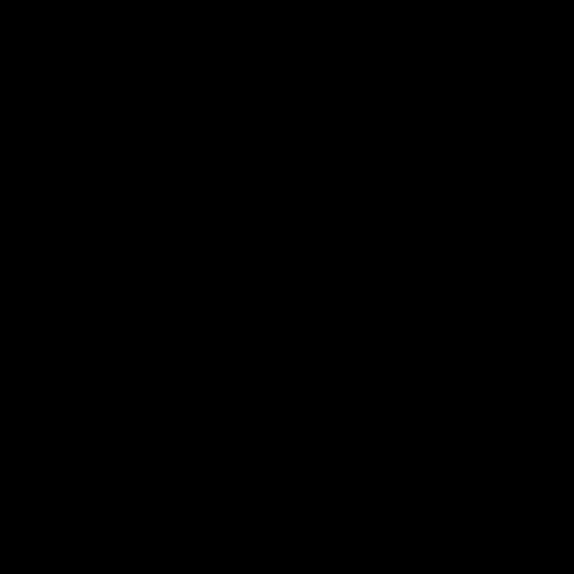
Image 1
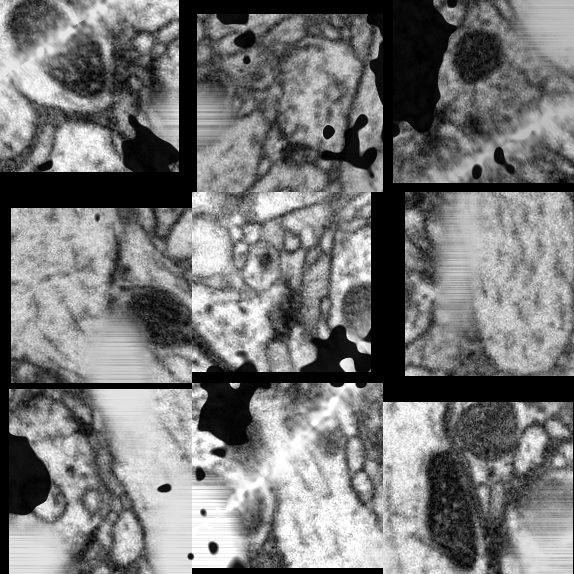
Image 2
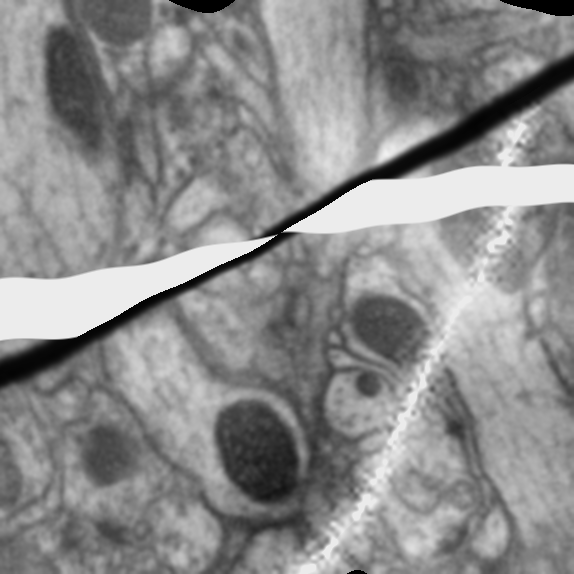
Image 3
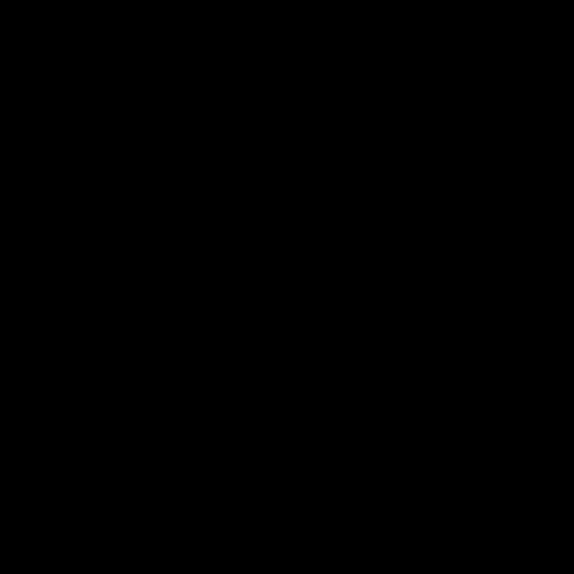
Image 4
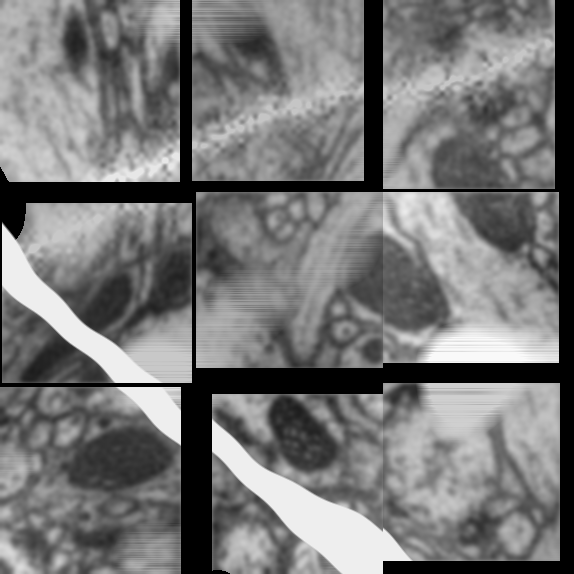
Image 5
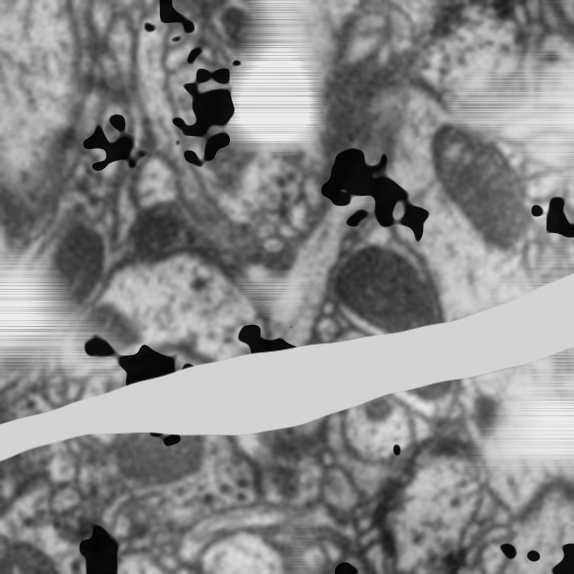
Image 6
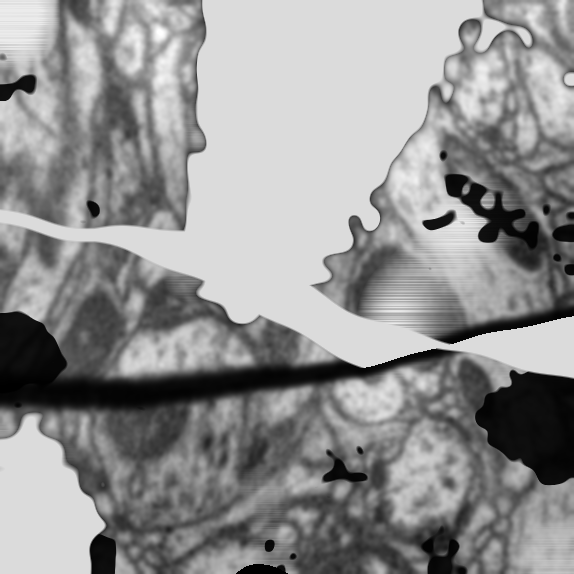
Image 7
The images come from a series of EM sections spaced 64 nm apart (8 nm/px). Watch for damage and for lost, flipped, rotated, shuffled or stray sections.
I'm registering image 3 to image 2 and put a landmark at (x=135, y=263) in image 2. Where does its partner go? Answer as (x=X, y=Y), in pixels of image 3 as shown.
(x=142, y=238)

